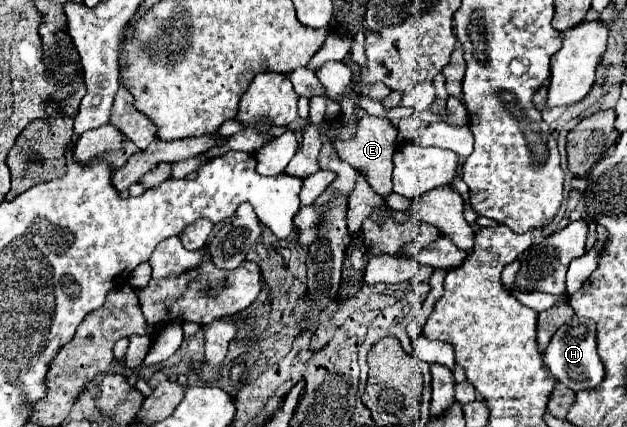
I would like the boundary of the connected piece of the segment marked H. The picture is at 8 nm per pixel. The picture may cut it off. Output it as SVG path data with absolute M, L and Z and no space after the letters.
M571 322L571 324L565 324L561 326L547 350L545 350L545 364L549 368L549 372L559 380L563 382L565 386L569 386L571 390L589 390L589 388L595 388L605 372L603 372L603 364L599 360L599 354L597 354L597 342L595 342L595 324L585 324L585 322Z

